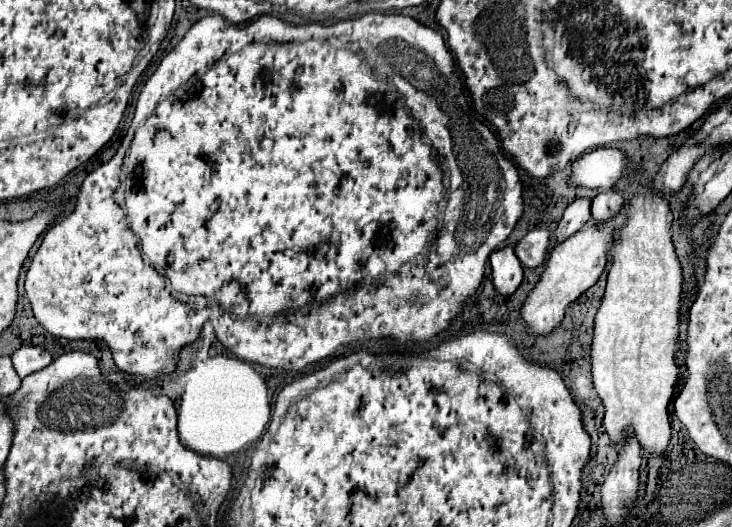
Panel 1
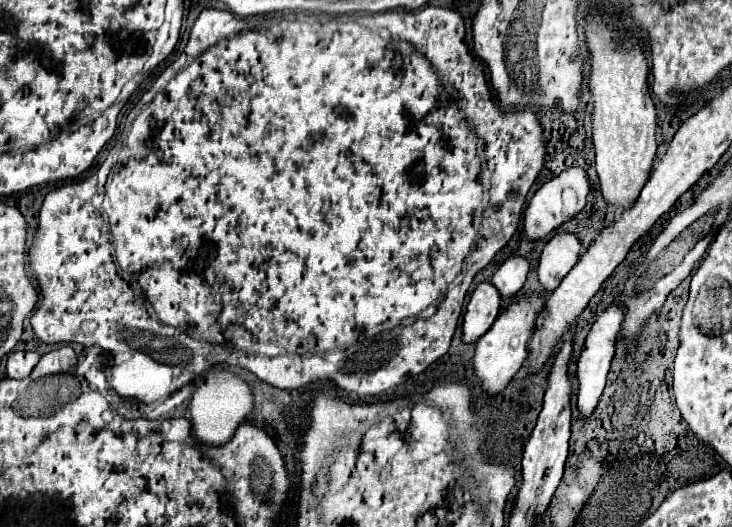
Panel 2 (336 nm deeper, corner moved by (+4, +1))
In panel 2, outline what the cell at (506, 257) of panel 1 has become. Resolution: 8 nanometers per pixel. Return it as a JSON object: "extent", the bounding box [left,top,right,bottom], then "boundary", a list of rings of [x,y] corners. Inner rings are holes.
{"extent":[462,281,502,343],"boundary":[[[484,281],[476,285],[476,289],[470,295],[464,323],[462,323],[466,343],[478,341],[492,327],[494,319],[500,313],[500,303],[502,297],[496,291],[496,287],[492,287],[492,283]]]}

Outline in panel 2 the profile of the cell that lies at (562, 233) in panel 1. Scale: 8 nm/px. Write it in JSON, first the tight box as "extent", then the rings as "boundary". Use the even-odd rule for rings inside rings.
{"extent":[538,231,580,291],"boundary":[[[558,231],[542,249],[538,277],[546,291],[554,291],[568,271],[576,265],[580,253],[580,241],[574,233]]]}

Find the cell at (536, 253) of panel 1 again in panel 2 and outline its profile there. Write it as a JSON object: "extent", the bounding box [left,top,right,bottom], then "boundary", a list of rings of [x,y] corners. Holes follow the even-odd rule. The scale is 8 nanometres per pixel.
{"extent":[492,257,528,299],"boundary":[[[508,257],[492,277],[494,287],[500,291],[504,299],[512,299],[524,285],[528,275],[528,259],[526,257]]]}

